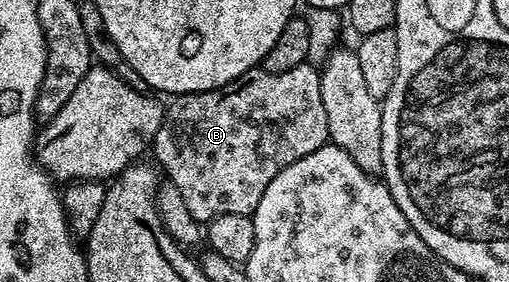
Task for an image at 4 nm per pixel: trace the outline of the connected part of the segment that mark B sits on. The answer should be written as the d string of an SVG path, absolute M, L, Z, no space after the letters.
M305 62L294 70L268 72L257 66L232 84L205 92L186 92L175 97L167 109L154 141L159 167L169 172L171 183L182 190L190 214L201 222L222 214L251 216L266 194L270 182L286 166L329 143L328 118L322 100L320 72Z

